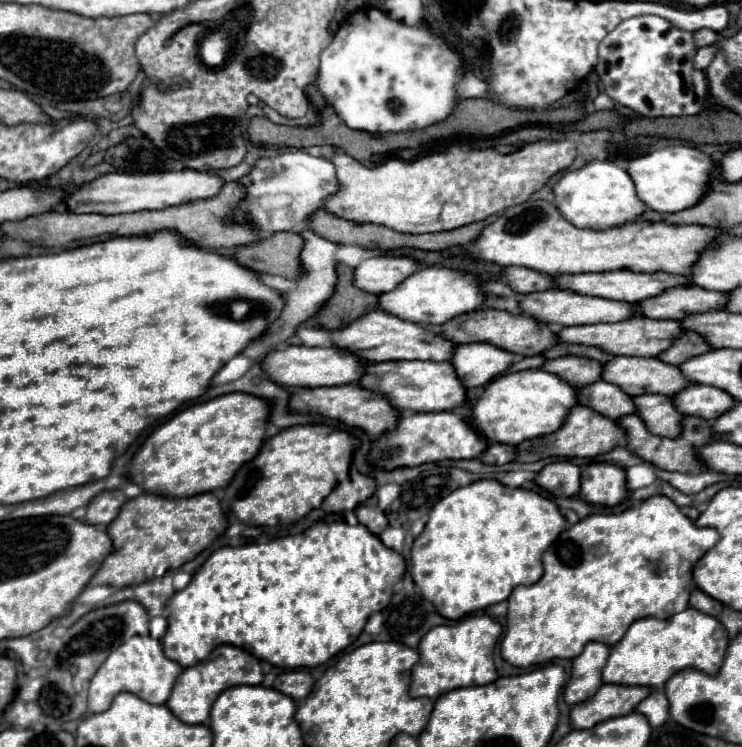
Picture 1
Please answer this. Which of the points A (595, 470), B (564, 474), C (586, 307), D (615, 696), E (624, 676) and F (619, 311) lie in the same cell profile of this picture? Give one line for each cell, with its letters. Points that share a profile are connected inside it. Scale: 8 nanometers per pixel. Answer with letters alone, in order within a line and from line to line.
A
B
C F
D
E

